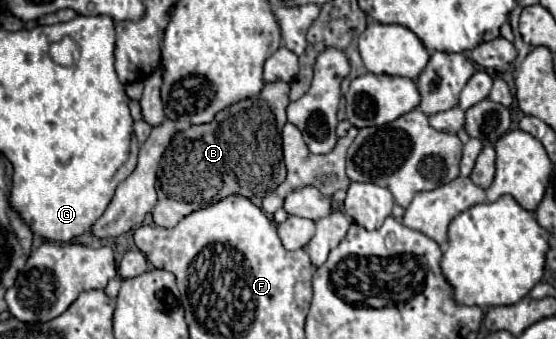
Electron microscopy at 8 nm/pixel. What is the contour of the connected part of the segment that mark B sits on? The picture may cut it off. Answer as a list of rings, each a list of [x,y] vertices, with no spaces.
[[[266,83],[256,97],[230,105],[220,111],[212,123],[178,131],[162,157],[158,203],[152,211],[154,223],[170,229],[186,215],[218,203],[228,195],[244,195],[258,203],[268,191],[282,183],[282,133],[276,123],[282,121],[282,127],[286,125],[288,103],[286,83]]]

